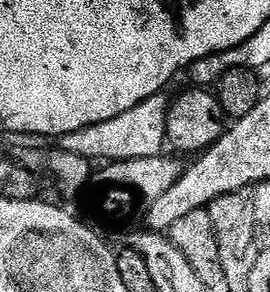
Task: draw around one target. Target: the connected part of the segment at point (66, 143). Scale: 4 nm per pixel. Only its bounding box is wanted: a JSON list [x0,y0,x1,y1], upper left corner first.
[62,93,170,161]

